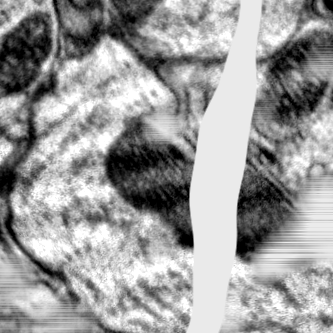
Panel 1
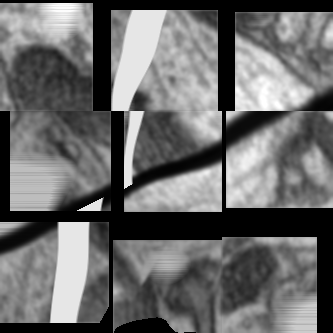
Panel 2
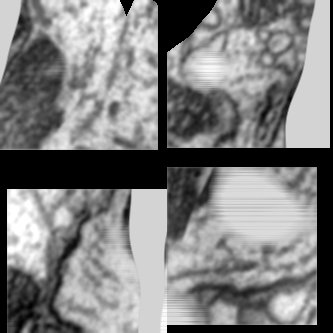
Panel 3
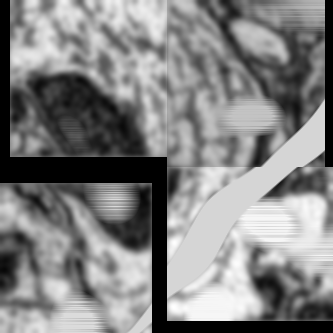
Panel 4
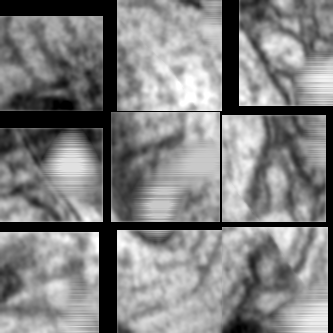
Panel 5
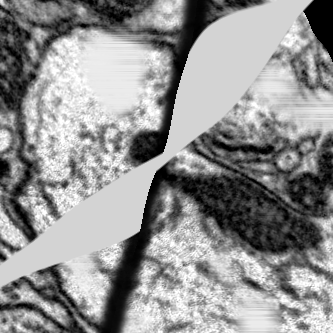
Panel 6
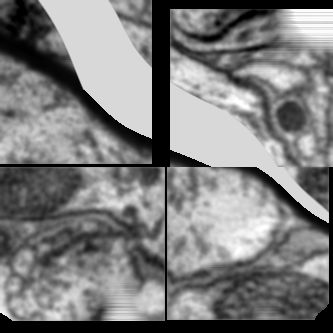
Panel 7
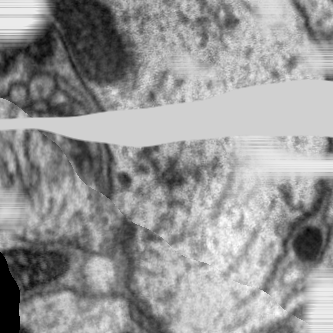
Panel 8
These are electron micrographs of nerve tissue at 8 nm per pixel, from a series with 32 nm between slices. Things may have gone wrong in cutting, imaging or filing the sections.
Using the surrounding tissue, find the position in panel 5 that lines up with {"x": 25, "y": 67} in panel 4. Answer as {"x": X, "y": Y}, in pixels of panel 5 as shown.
{"x": 11, "y": 88}

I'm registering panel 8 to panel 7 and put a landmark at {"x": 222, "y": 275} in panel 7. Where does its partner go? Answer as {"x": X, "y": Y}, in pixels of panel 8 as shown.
{"x": 155, "y": 327}

